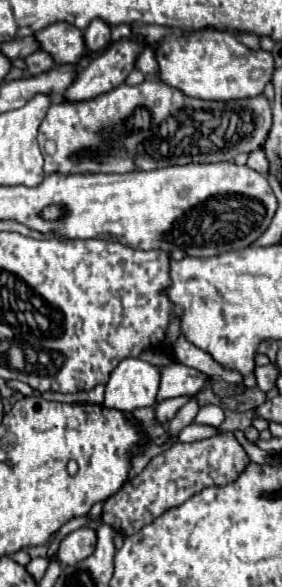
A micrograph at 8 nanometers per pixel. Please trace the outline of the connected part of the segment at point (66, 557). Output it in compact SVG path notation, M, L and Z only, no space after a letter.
M78 528L60 542L58 562L64 566L78 564L94 552L94 544L96 544L96 532L92 528Z

